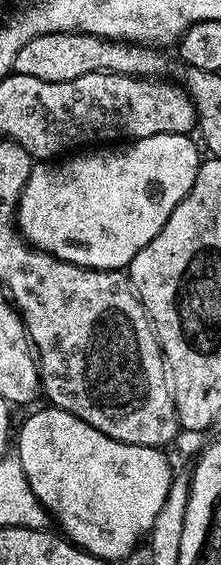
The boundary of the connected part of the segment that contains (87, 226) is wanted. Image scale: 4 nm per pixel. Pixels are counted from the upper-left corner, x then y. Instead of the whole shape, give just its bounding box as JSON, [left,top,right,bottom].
[16,134,202,271]

